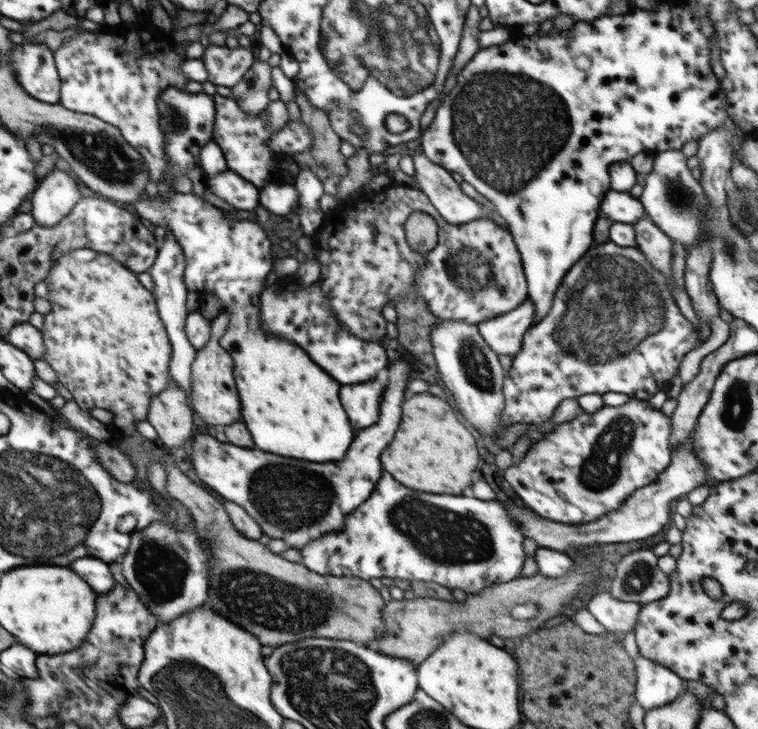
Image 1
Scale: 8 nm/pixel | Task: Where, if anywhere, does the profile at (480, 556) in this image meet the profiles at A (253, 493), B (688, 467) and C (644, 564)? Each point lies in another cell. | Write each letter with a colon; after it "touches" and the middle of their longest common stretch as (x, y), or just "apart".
A: touches (345, 518)
B: touches (513, 519)
C: apart

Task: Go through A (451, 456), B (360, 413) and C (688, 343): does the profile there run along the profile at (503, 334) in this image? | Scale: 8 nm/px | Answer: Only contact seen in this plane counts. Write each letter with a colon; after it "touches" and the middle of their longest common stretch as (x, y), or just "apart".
A: apart
B: apart
C: touches (522, 339)

